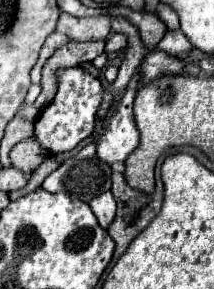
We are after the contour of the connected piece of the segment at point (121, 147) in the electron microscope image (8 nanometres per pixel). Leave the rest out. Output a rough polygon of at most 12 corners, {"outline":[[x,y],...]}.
{"outline":[[139,75],[125,89],[117,113],[105,121],[97,155],[123,163],[139,143],[133,99]]}

